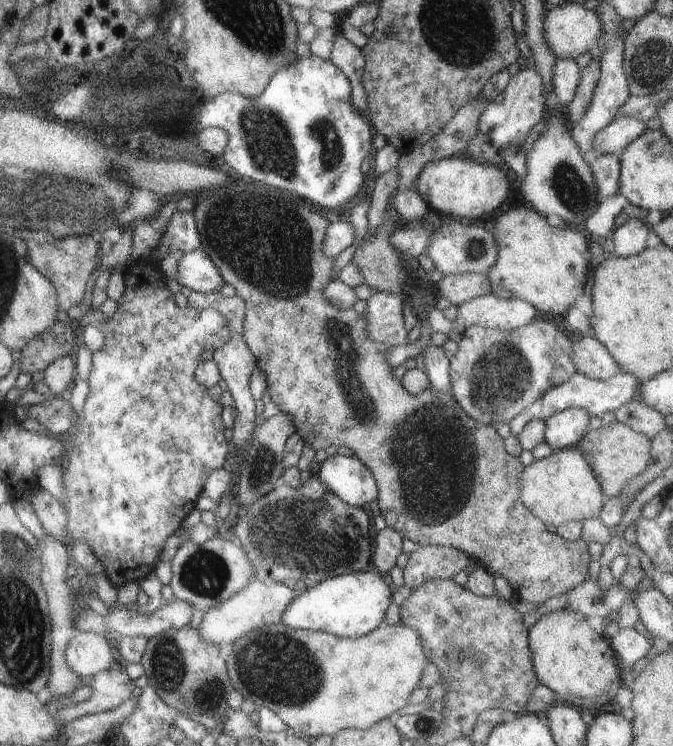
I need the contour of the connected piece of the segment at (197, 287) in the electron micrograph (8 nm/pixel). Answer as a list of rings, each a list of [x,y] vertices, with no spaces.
[[[199,248],[185,250],[177,262],[175,280],[191,291],[200,293],[218,292],[224,282],[220,270]]]

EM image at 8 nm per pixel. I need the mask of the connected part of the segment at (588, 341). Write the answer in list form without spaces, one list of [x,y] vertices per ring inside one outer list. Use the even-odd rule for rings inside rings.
[[[593,336],[572,339],[570,355],[576,371],[587,378],[603,380],[619,373],[617,363]]]

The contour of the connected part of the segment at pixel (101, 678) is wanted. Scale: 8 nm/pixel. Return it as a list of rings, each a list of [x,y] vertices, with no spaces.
[[[113,666],[96,672],[92,676],[89,686],[91,694],[84,701],[71,705],[69,710],[59,710],[61,720],[69,720],[69,718],[65,718],[65,716],[69,716],[65,712],[73,712],[71,718],[75,718],[75,716],[110,711],[132,696],[134,681],[127,677],[123,669]]]

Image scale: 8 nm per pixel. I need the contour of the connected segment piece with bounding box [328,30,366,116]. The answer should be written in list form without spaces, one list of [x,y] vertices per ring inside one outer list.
[[[337,30],[331,41],[328,59],[335,68],[338,68],[348,78],[350,82],[350,101],[354,108],[365,116],[366,98],[361,86],[365,61],[360,49],[355,47]]]

